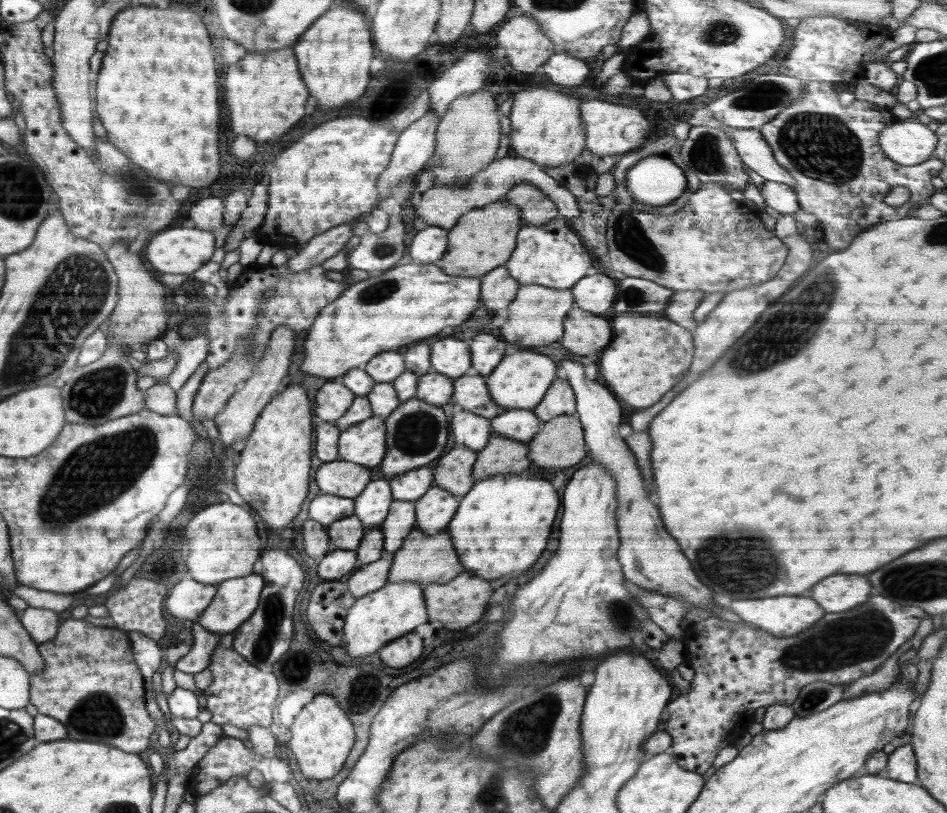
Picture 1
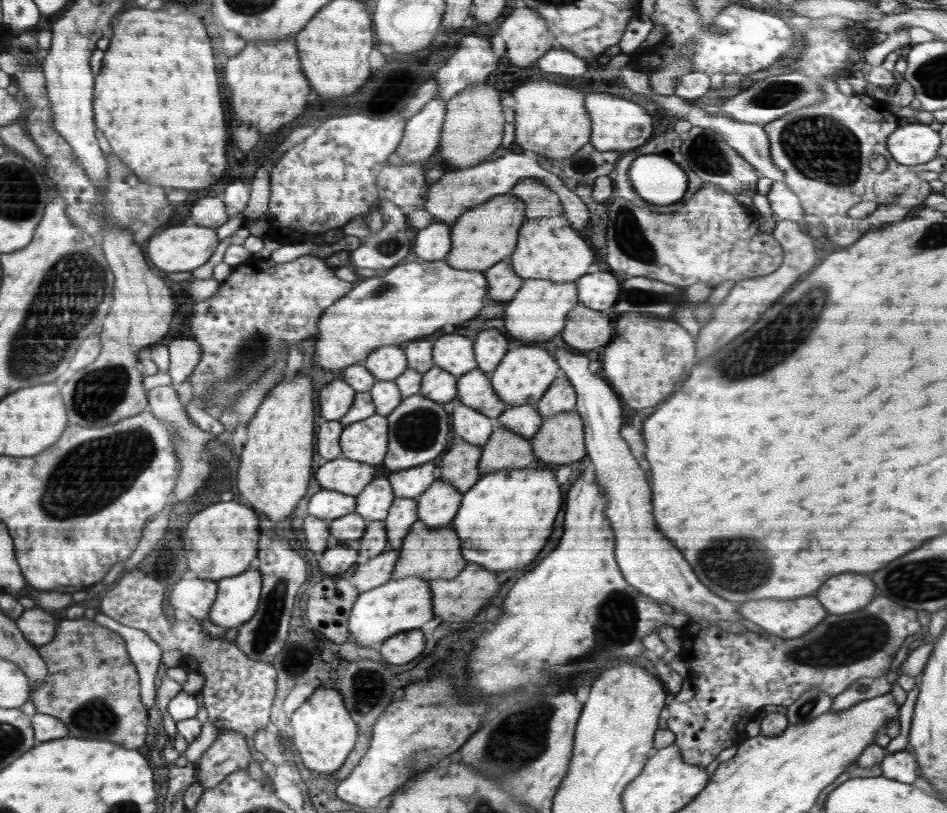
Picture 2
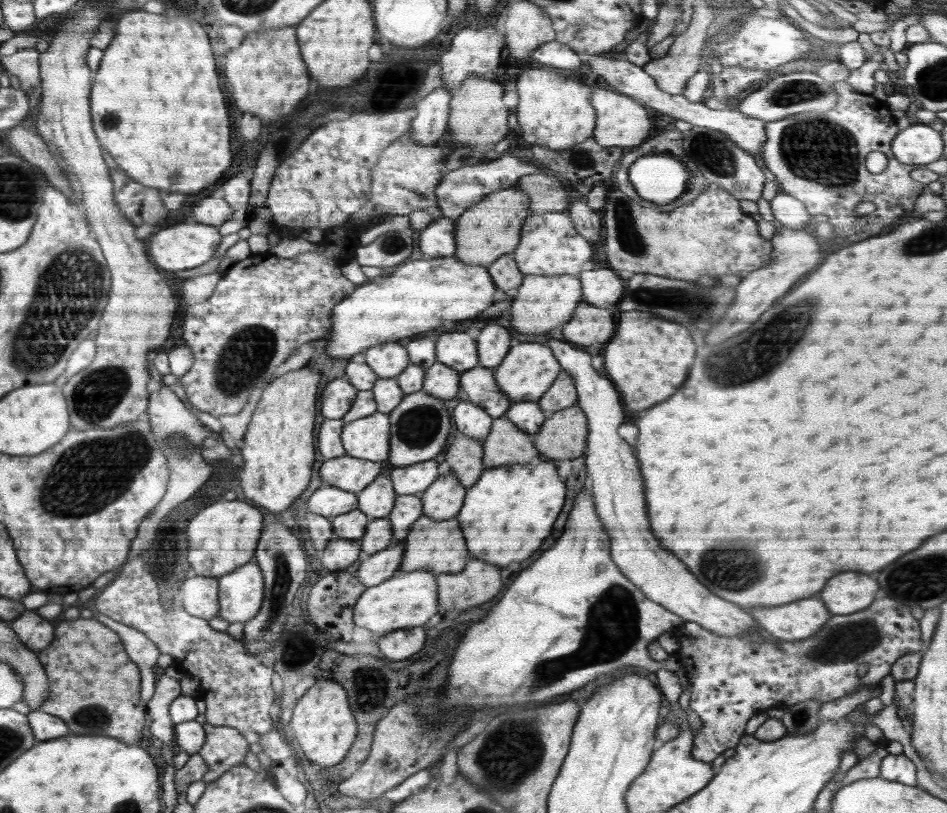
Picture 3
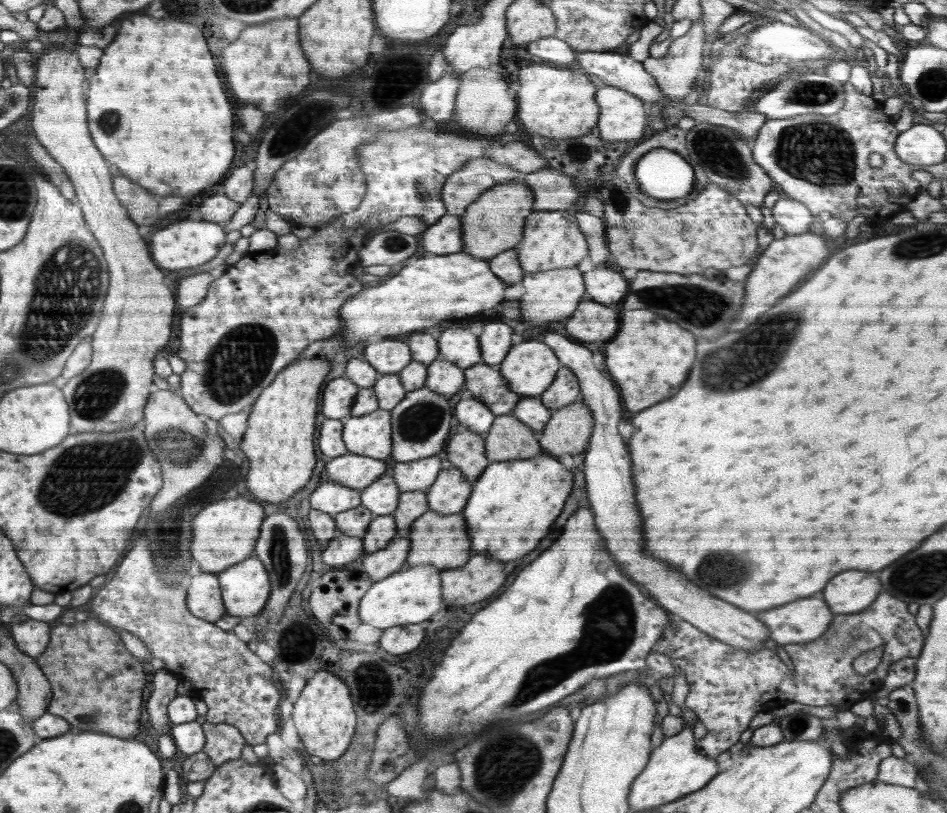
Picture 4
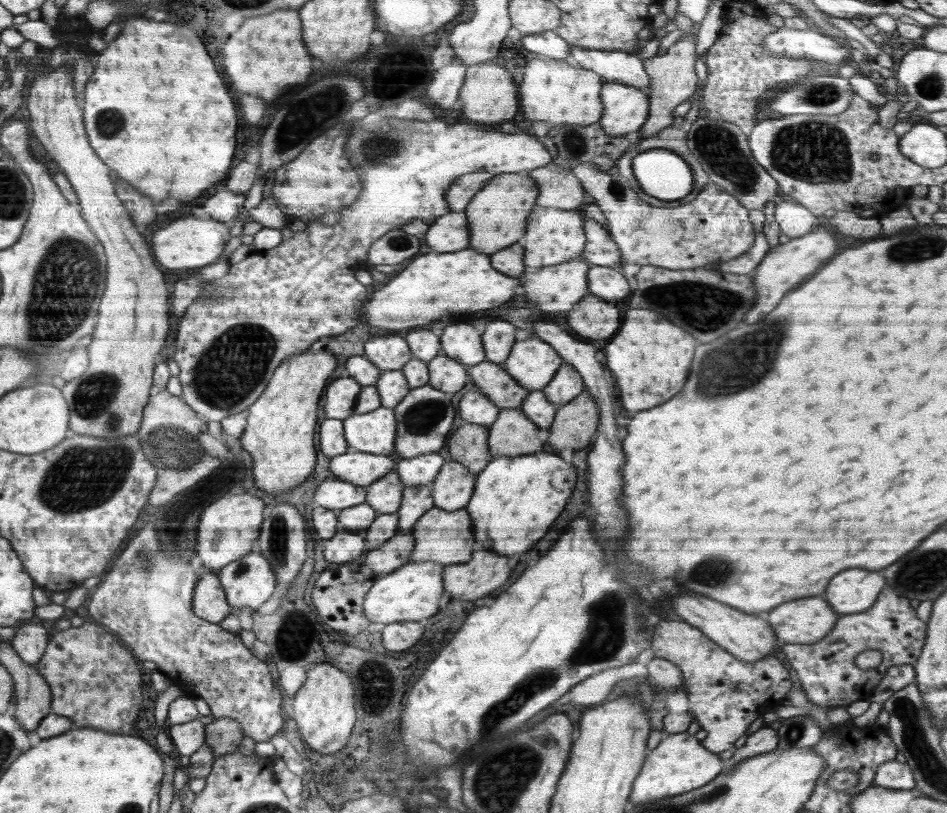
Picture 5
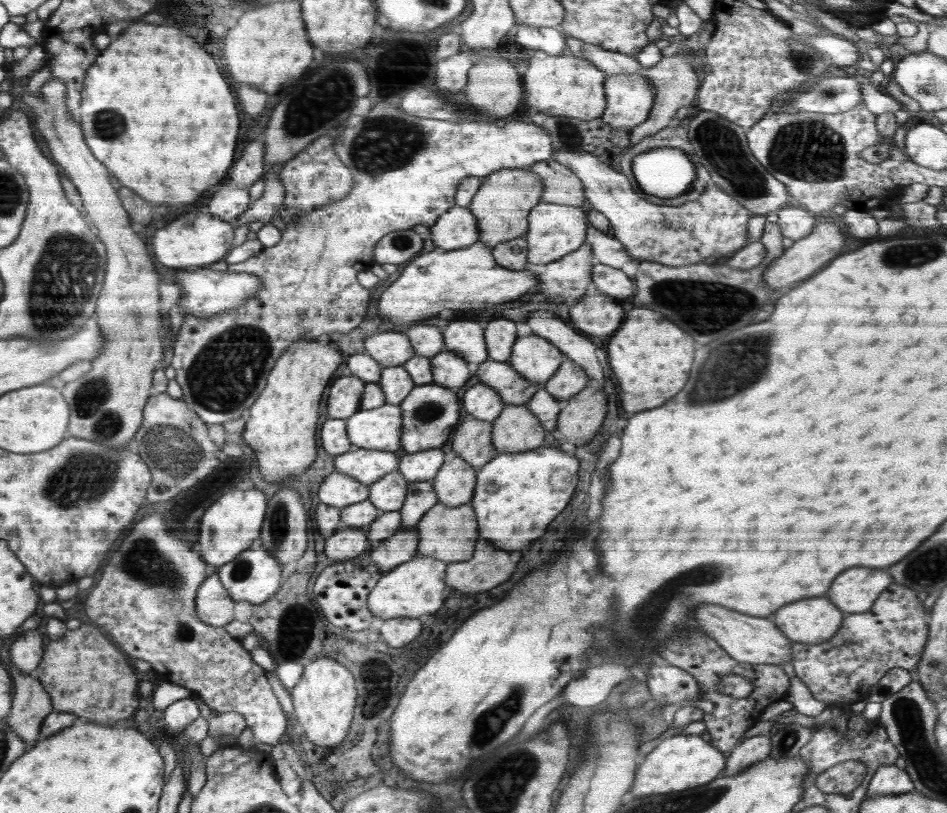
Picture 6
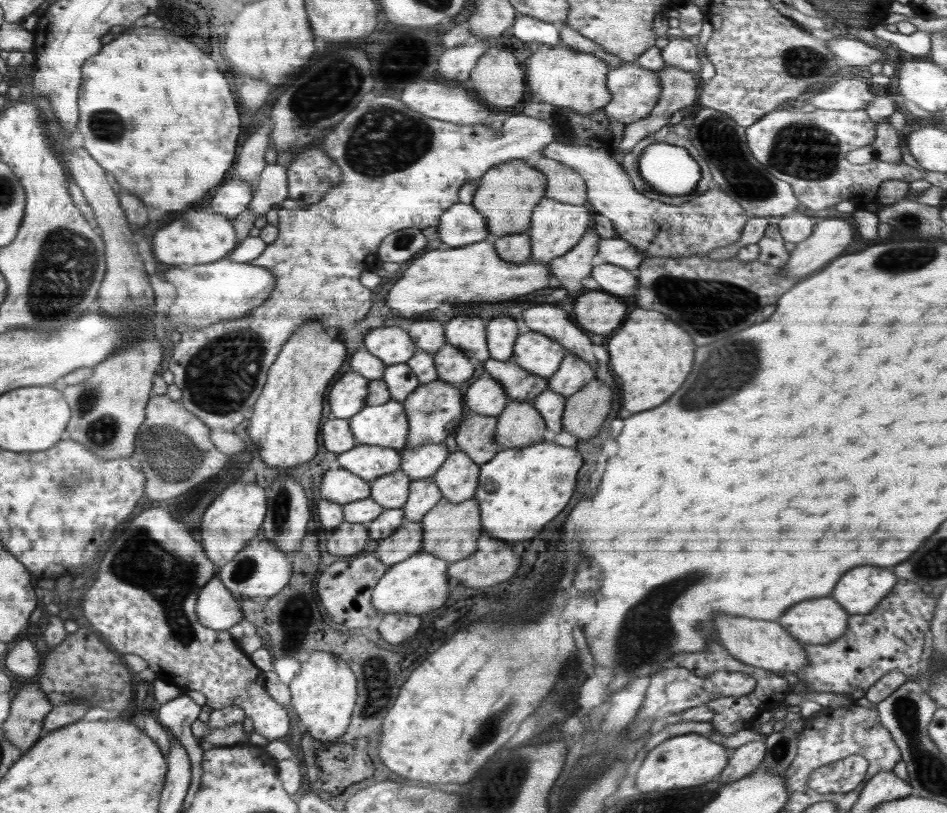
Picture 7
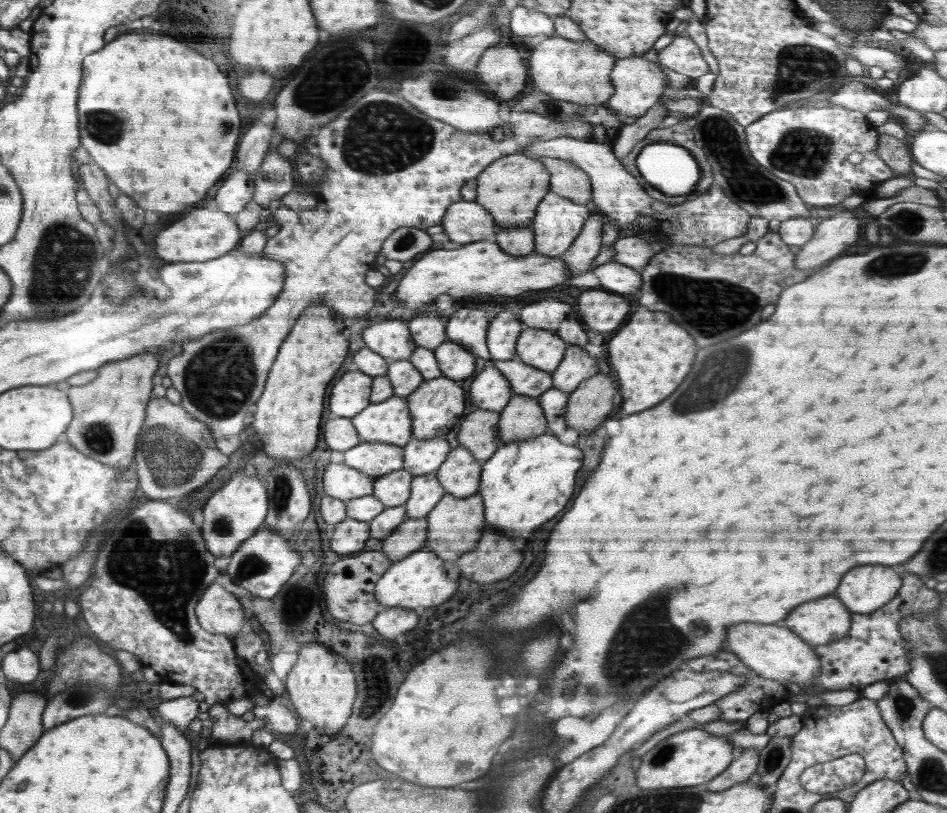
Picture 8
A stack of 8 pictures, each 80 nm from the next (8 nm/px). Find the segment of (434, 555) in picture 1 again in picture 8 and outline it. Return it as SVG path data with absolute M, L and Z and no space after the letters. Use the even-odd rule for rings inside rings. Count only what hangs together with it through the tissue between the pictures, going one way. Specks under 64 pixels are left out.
M478 492L468 498L456 498L451 494L445 494L425 517L428 521L426 548L436 553L443 561L456 560L474 550L487 528L482 495Z

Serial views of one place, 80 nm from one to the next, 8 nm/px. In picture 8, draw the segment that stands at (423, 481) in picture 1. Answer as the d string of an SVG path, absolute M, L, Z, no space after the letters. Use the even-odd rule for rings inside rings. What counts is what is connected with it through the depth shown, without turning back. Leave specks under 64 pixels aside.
M445 437L426 440L411 438L403 449L403 468L413 477L435 472L451 451Z

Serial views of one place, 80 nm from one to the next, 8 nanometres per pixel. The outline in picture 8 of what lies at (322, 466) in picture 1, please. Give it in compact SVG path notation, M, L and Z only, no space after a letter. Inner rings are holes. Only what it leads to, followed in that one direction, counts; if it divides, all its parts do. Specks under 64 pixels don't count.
M360 442L344 451L343 463L375 478L402 469L403 456L401 446L387 442Z

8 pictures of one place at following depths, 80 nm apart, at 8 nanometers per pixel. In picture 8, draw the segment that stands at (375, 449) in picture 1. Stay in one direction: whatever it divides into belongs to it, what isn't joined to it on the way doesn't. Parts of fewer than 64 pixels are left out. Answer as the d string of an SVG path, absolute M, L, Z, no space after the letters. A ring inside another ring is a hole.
M398 395L370 403L351 418L362 442L387 442L401 447L410 442L411 422L406 399Z

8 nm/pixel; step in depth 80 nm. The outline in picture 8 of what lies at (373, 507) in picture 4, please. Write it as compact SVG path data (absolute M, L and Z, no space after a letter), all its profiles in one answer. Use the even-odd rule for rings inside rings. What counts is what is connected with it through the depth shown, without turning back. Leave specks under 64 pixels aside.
M406 469L375 477L373 495L387 508L405 505L411 493L412 474Z

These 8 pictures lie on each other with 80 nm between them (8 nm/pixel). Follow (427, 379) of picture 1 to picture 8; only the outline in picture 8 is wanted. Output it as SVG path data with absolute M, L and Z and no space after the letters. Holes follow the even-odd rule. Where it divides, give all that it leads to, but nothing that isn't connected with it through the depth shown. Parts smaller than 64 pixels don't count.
M447 339L433 351L443 376L463 381L474 372L474 363L477 358L465 347Z

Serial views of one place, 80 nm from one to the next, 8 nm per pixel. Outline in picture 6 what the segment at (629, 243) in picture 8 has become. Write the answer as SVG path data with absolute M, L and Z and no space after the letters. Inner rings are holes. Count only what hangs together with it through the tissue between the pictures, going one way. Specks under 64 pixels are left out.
M591 224L587 228L585 242L591 246L594 265L621 269L626 262L630 262L630 256L624 252L624 246L616 237L596 230Z

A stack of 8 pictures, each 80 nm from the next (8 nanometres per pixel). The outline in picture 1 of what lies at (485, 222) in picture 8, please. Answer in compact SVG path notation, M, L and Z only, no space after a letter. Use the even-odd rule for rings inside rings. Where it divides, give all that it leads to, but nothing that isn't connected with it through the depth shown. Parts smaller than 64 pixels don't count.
M418 226L412 233L414 240L410 240L410 256L414 262L421 264L436 263L446 254L448 248L449 230L439 226Z

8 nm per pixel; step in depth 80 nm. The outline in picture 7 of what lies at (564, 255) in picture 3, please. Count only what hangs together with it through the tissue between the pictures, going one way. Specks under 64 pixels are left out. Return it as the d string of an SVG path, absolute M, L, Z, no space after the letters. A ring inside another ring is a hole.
M544 197L533 208L528 233L531 240L530 260L549 264L574 248L592 222L592 213L584 205L574 206L553 198Z

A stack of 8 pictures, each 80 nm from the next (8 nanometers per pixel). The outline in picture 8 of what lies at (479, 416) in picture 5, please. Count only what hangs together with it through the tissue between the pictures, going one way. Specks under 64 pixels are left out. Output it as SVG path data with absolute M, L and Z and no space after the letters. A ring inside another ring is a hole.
M493 360L486 361L484 369L474 378L470 389L470 402L479 410L501 413L513 397L510 381L493 365Z

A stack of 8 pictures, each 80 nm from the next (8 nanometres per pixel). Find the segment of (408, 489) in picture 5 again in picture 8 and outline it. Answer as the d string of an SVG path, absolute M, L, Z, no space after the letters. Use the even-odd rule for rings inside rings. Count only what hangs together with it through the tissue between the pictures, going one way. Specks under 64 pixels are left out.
M434 472L422 476L414 476L411 480L411 493L405 502L407 516L424 518L445 495Z

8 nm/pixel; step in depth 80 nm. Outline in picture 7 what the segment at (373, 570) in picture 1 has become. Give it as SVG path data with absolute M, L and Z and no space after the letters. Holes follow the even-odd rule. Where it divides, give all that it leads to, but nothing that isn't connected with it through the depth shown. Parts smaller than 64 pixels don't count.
M405 522L389 537L377 541L377 548L373 553L380 562L390 568L420 552L422 539L421 522Z

